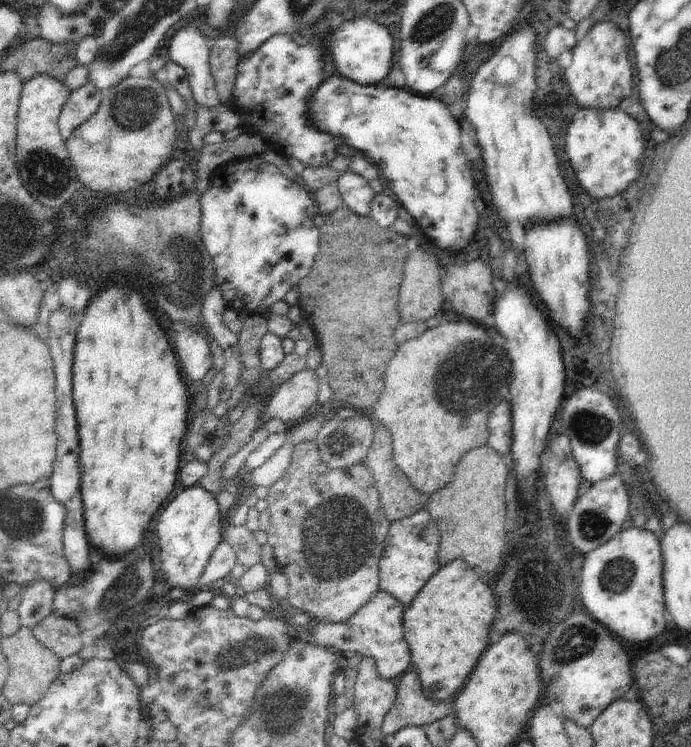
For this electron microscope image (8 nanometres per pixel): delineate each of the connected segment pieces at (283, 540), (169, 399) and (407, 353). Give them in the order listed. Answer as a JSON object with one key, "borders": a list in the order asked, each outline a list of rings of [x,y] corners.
{"borders":[[[[305,442],[294,447],[290,466],[284,476],[269,488],[269,493],[265,498],[268,502],[268,509],[271,512],[270,524],[266,527],[267,542],[272,546],[274,556],[280,564],[280,570],[286,573],[290,582],[287,598],[296,610],[307,612],[311,618],[318,618],[320,622],[336,623],[348,620],[357,610],[360,610],[379,591],[379,562],[384,550],[384,539],[388,534],[391,522],[384,514],[384,509],[379,502],[379,492],[375,485],[375,480],[370,467],[364,462],[354,464],[346,470],[328,468],[318,454],[316,442]]],[[[108,288],[108,292],[100,292],[96,300],[88,304],[82,314],[83,320],[78,328],[77,338],[73,354],[73,402],[78,414],[78,430],[80,430],[80,462],[82,462],[82,500],[84,500],[84,522],[86,532],[90,538],[90,545],[102,550],[108,556],[124,556],[128,554],[144,536],[148,522],[154,518],[156,510],[162,506],[162,502],[170,496],[176,484],[178,474],[178,462],[180,462],[180,440],[186,434],[186,422],[188,422],[188,392],[186,384],[180,378],[178,362],[174,358],[174,352],[166,340],[164,330],[158,326],[152,310],[144,304],[144,298],[128,288]]],[[[465,319],[465,321],[450,322],[432,329],[428,328],[422,336],[399,344],[398,350],[394,354],[394,358],[390,360],[385,372],[384,390],[369,413],[377,426],[384,424],[390,428],[393,461],[410,478],[410,482],[418,492],[432,496],[438,490],[442,490],[444,486],[448,486],[454,478],[456,465],[462,456],[470,450],[487,444],[488,416],[504,400],[504,396],[508,394],[510,382],[512,382],[512,362],[506,356],[504,340],[495,328],[486,328]]]]}

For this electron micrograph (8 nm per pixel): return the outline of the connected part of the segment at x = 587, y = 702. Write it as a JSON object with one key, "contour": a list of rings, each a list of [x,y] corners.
{"contour":[[[580,612],[556,626],[542,648],[540,680],[544,693],[562,702],[564,720],[577,722],[582,728],[592,726],[608,706],[620,700],[636,683],[628,654],[606,628],[592,620],[588,612]]]}

